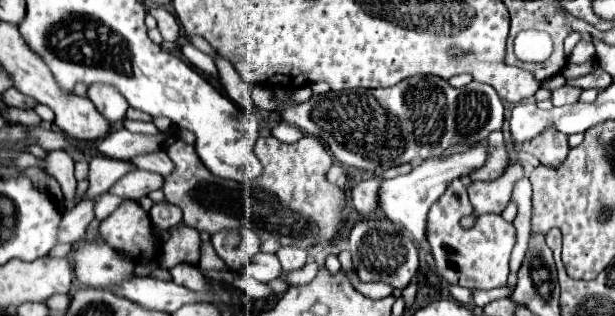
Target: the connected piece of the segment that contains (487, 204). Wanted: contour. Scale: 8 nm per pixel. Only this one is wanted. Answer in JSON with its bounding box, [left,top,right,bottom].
[460,161,523,228]

